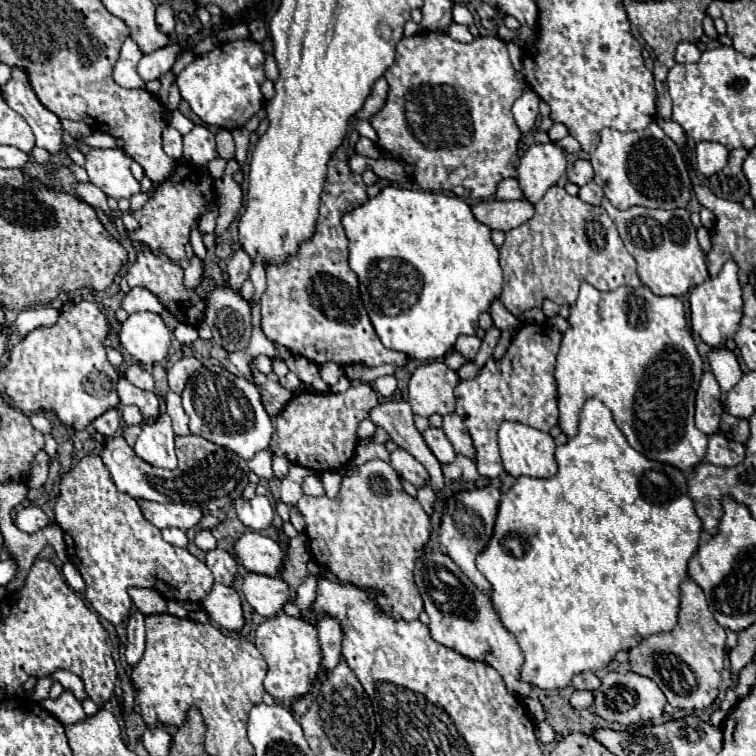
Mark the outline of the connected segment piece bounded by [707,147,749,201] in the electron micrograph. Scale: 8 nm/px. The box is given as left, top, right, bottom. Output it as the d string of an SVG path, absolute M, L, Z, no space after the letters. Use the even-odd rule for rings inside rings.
M743 147L729 151L727 165L719 173L715 173L713 177L707 179L709 189L717 197L727 199L727 201L741 201L749 193L747 179L743 177L743 171L741 171L741 163L745 157L747 157L747 149L743 149Z

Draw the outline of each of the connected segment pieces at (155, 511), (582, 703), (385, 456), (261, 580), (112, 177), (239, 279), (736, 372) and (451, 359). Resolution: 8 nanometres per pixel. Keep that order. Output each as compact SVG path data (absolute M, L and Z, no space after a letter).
M139 499L139 507L141 507L143 517L159 529L179 527L181 531L187 531L187 529L193 529L203 517L201 509L191 507L191 505L181 505L181 503L161 505L161 503Z
M575 691L569 699L573 709L589 709L593 705L593 693L591 691Z
M361 439L351 465L363 465L363 463L373 459L381 459L388 463L390 453L388 453L383 443L377 443L377 441L371 441L371 439L367 439L367 441Z
M247 573L243 577L243 595L247 603L263 617L273 617L283 611L283 603L289 599L287 583L281 577L267 577Z
M91 149L85 155L89 181L115 199L129 199L139 193L139 183L133 179L129 165L131 161L121 149Z
M241 249L233 253L233 257L227 263L227 285L239 293L241 285L245 279L249 279L249 269L251 269L251 259L247 257L247 253L243 253Z
M713 349L711 355L709 355L709 361L711 361L711 371L717 377L717 381L721 385L721 391L723 391L723 397L725 397L725 393L743 375L741 369L739 369L739 363L737 363L735 355L727 349Z
M449 351L443 361L445 361L445 365L447 365L449 369L453 369L453 371L457 371L463 363L467 363L467 359L465 359L463 355L459 355L457 351Z

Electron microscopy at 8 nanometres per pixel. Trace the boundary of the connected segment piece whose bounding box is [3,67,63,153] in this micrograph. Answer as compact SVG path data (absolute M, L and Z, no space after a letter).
M11 69L13 77L3 87L3 99L11 109L15 109L33 129L37 147L47 149L49 153L57 153L63 149L63 129L59 123L59 117L51 111L47 111L41 101L35 97L27 73L23 69Z

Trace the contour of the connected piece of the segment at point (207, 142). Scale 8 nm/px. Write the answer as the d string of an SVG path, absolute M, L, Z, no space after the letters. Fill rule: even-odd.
M195 125L187 135L183 135L183 147L183 157L199 167L207 167L207 163L217 157L215 135L203 125Z

